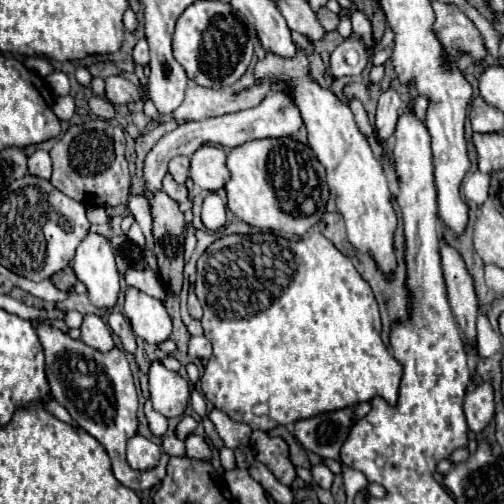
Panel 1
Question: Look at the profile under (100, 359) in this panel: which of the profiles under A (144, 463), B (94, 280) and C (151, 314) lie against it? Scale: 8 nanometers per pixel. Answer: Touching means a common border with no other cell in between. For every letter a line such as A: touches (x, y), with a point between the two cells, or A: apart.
A: touches (133, 467)
B: apart
C: apart

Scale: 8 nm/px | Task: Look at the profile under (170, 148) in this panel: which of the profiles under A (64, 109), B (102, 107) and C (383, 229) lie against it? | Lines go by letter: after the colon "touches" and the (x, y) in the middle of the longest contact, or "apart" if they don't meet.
A: apart
B: apart
C: touches (296, 106)

